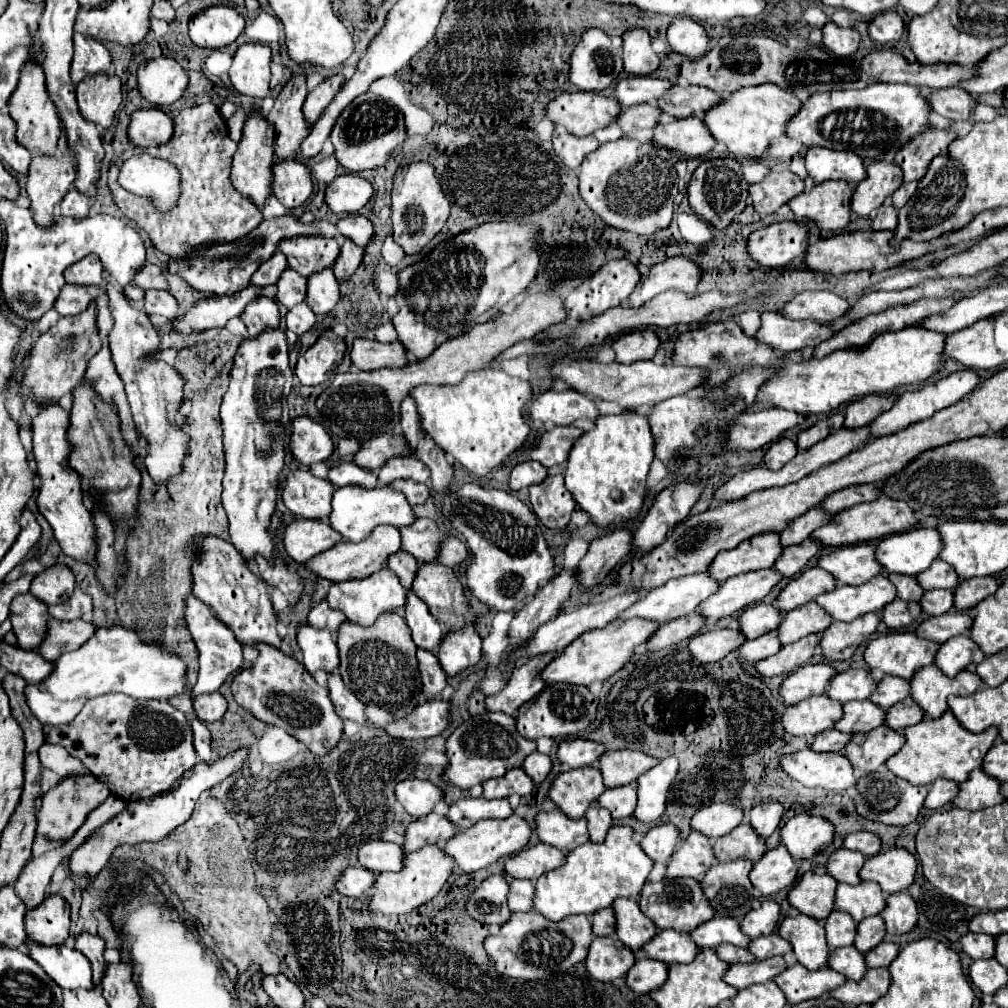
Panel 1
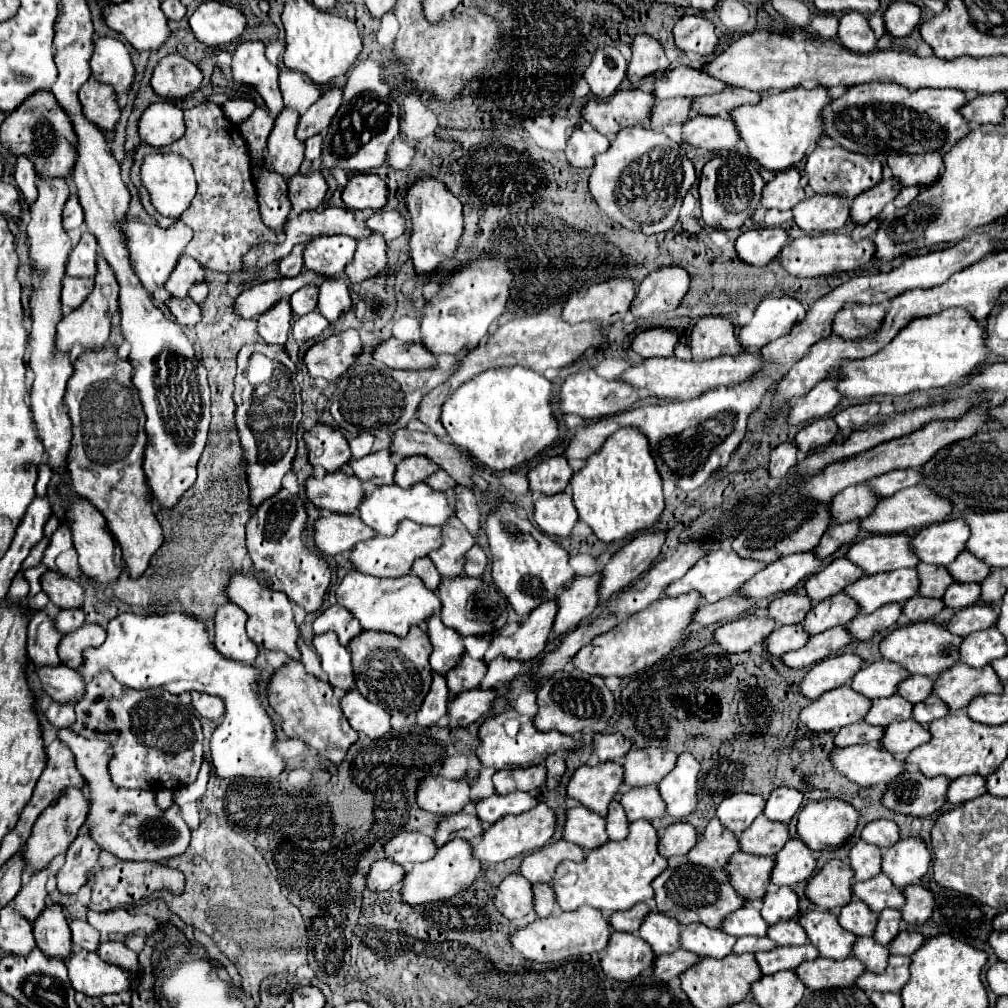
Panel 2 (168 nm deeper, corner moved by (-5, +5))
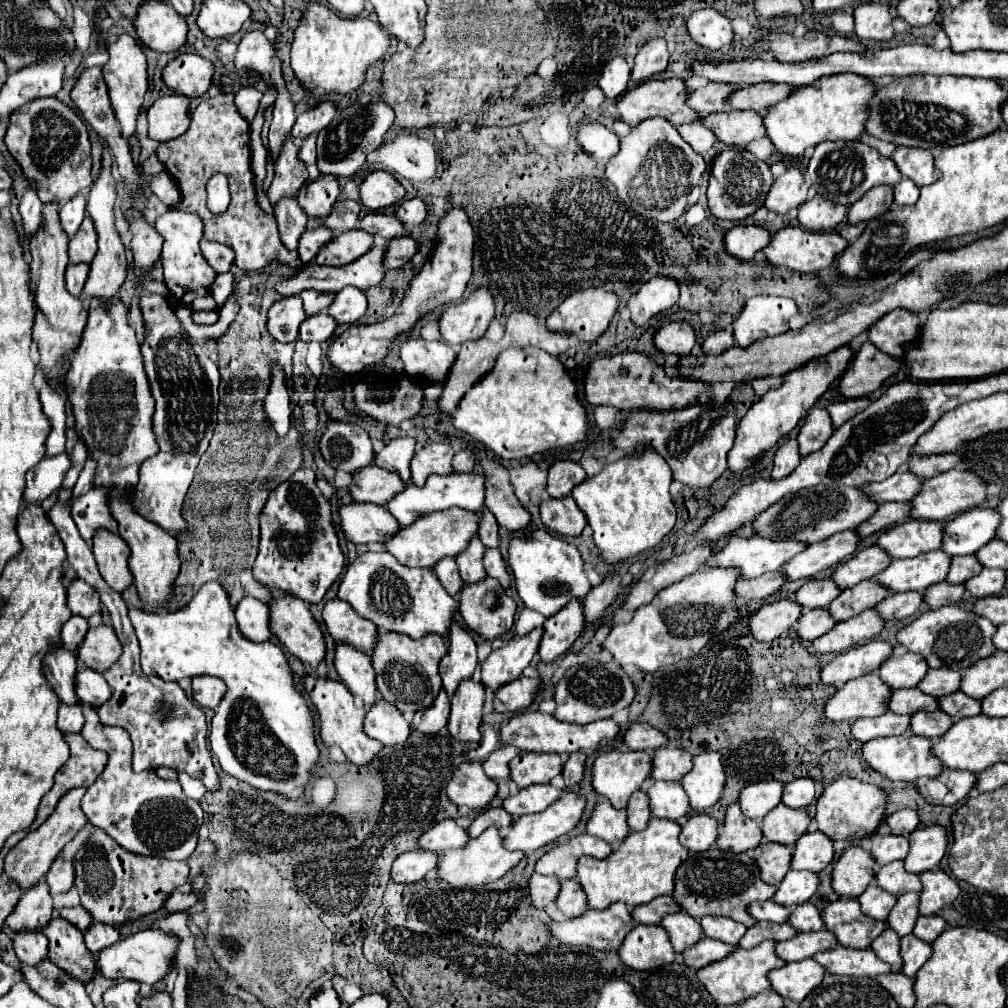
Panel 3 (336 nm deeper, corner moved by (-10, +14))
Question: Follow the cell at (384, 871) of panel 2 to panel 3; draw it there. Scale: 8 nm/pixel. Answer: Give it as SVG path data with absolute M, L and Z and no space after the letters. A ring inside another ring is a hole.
M414 849L402 853L392 865L392 879L398 883L416 883L434 871L438 865L438 853L426 849Z

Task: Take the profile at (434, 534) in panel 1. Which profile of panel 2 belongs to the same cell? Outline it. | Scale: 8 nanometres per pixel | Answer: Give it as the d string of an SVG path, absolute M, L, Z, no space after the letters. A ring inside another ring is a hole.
M451 516L441 526L441 540L443 544L427 556L433 560L441 576L453 578L463 574L463 552L467 552L475 544L475 538L455 516Z

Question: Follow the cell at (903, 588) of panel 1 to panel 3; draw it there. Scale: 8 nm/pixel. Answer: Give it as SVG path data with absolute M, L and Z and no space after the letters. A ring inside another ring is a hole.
M964 555L964 557L954 557L952 569L948 573L948 583L966 583L974 575L982 571L982 563L976 559L976 555Z

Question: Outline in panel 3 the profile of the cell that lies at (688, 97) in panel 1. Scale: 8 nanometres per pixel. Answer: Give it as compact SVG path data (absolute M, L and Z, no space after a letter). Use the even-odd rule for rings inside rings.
M758 83L750 87L742 87L728 99L732 109L752 109L758 113L766 113L772 105L786 99L796 87L786 83Z

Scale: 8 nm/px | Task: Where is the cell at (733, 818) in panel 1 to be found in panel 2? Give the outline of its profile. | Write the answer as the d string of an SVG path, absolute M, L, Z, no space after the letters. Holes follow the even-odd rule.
M731 794L717 806L717 818L733 834L741 834L763 812L765 800L755 794Z

